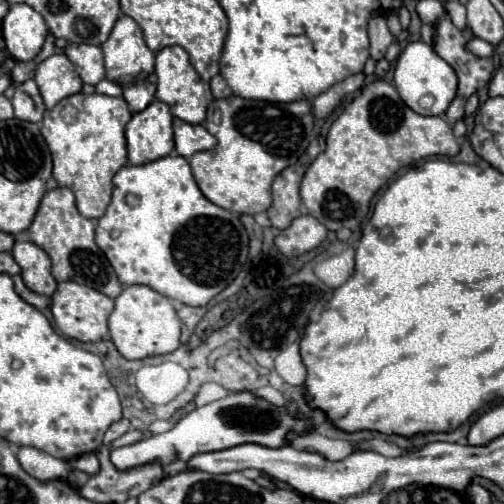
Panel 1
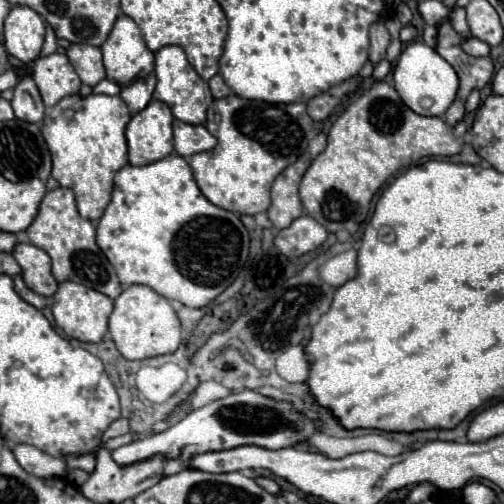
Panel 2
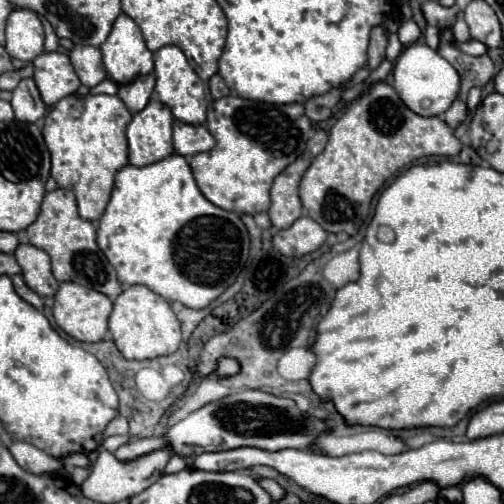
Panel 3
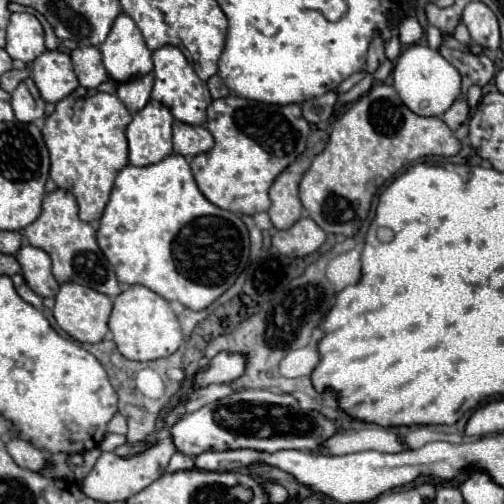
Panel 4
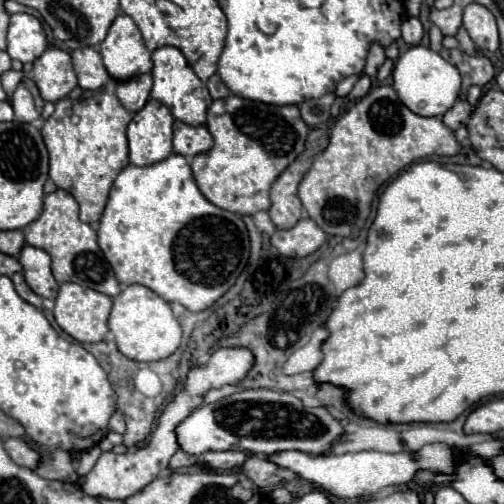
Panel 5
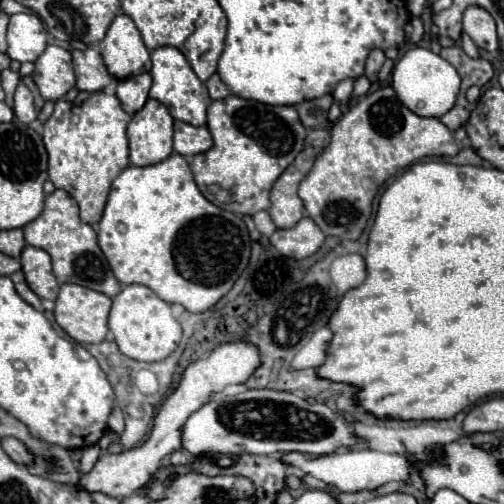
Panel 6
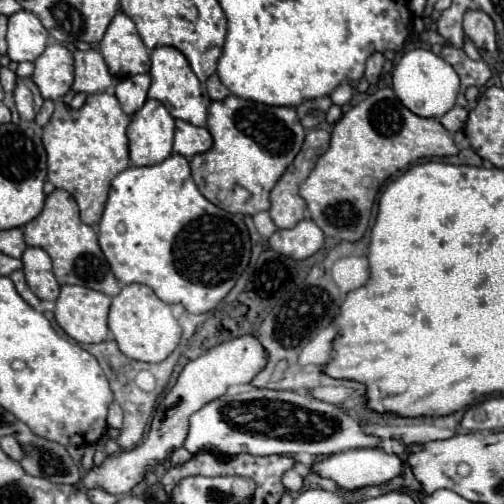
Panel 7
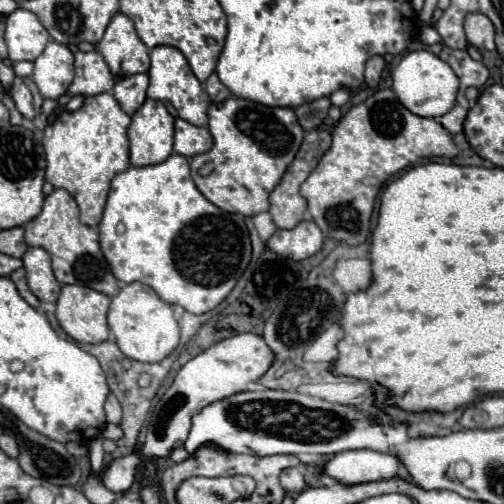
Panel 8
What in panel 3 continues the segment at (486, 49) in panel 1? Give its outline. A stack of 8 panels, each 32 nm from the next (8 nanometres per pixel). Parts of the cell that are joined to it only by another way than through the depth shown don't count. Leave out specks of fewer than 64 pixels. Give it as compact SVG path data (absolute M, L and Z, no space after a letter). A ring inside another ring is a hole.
M470 40L470 42L464 42L464 44L454 42L454 46L460 48L462 52L466 52L466 54L472 54L472 56L482 56L482 54L486 54L484 44L480 44L480 42L476 42L476 40Z

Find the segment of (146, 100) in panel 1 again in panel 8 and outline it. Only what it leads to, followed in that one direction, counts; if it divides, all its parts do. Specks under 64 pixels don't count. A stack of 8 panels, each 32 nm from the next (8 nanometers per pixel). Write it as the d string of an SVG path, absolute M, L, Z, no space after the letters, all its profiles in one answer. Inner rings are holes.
M148 74L124 76L114 86L114 98L118 100L120 108L132 116L140 108L140 104L144 104L146 88L148 88Z

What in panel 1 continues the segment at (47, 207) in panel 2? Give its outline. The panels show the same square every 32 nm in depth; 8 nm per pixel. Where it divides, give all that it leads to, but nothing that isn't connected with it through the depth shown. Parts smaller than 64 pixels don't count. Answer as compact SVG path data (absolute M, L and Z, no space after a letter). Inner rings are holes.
M54 188L44 194L40 208L34 216L34 222L28 228L28 236L36 246L40 246L50 256L52 276L58 282L72 280L90 286L110 298L116 298L122 292L122 284L118 282L114 268L94 242L94 224L92 220L80 216L70 188Z

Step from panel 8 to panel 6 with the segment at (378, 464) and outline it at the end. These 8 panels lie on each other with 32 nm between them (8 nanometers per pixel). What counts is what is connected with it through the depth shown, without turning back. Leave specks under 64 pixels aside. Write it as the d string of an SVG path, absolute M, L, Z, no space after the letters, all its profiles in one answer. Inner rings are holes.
M346 450L346 452L336 452L336 454L328 454L328 456L320 456L320 458L312 458L306 460L302 454L290 452L282 456L284 462L302 468L306 474L324 480L328 484L334 484L338 488L338 492L364 492L364 490L376 490L392 480L406 480L408 472L412 470L412 462L402 456L402 454L384 454L384 452L376 452L376 450Z

